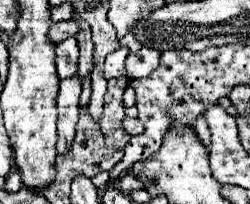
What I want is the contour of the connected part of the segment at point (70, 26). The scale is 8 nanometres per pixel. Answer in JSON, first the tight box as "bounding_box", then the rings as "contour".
{"bounding_box":[49,19,79,43],"contour":[[[69,19],[69,21],[59,21],[59,23],[53,23],[51,25],[51,31],[49,31],[49,37],[51,41],[55,43],[61,43],[63,39],[67,37],[73,37],[79,33],[79,25],[75,19]]]}

